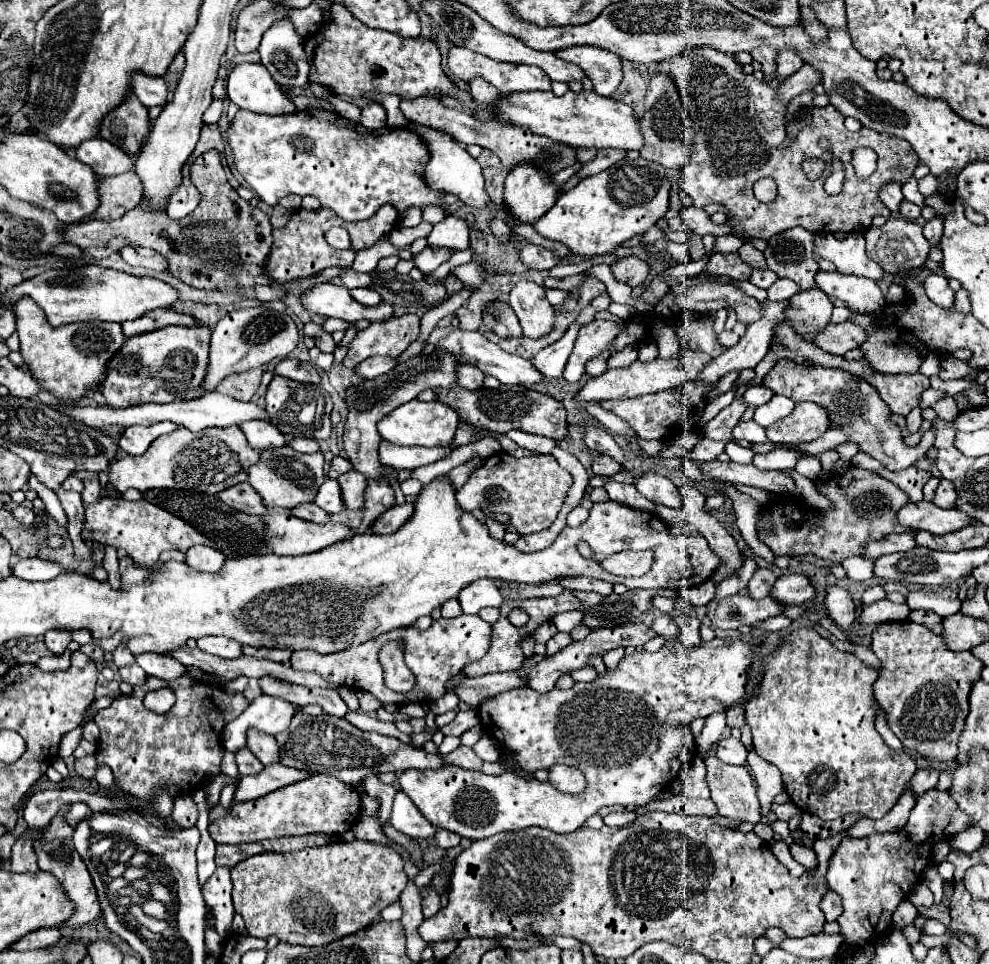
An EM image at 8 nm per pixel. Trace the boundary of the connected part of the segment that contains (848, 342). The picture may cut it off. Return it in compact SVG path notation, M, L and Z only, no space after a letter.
M844 321L840 325L828 323L828 327L820 335L812 337L812 343L830 355L844 355L846 351L856 349L864 339L866 331L862 327Z

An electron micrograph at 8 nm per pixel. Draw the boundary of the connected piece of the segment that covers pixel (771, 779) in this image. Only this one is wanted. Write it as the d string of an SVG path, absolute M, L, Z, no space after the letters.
M754 749L748 752L747 763L753 771L757 782L757 797L761 805L761 815L767 816L771 811L774 797L783 792L784 784L777 767L763 760Z

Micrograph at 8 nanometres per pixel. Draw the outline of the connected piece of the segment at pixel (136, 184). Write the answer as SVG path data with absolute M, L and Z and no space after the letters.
M134 171L128 175L100 179L98 187L100 205L88 221L120 219L120 215L126 215L130 209L134 209L140 199L140 181L136 179Z

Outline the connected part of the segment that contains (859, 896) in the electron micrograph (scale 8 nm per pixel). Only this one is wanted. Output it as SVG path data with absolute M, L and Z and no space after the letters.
M930 789L916 799L904 829L896 833L874 833L862 839L844 837L834 851L826 873L828 887L842 897L844 913L840 915L838 925L844 945L856 947L858 943L876 943L880 935L884 937L892 925L892 913L898 903L908 899L922 881L924 869L932 861L934 845L968 827L972 827L972 817L960 811L950 791Z

